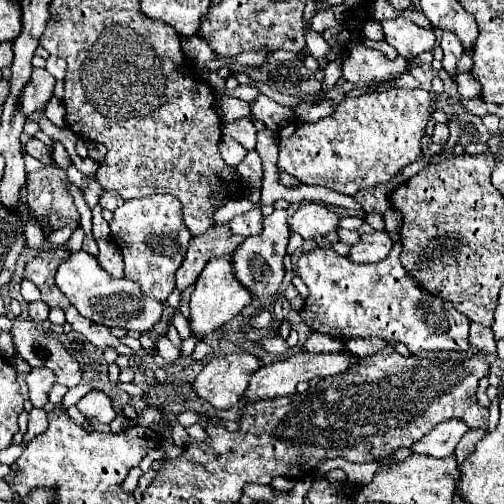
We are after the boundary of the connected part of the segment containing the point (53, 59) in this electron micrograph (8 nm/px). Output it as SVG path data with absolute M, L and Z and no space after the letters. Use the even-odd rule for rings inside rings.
M48 56L46 60L46 68L56 76L56 78L64 78L66 76L66 62L58 56Z

